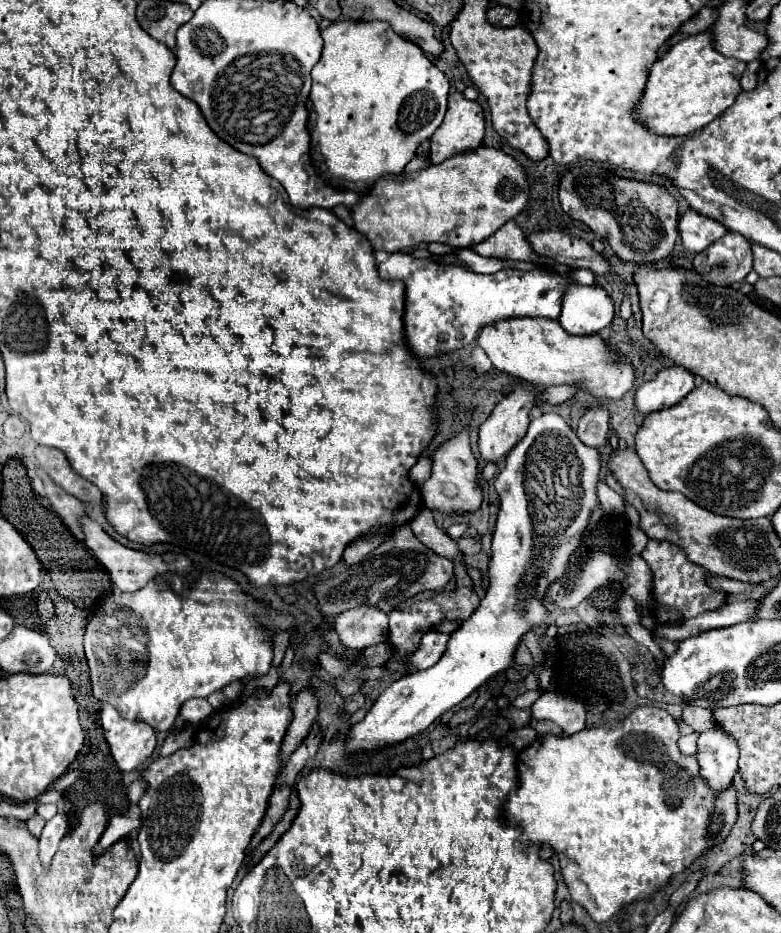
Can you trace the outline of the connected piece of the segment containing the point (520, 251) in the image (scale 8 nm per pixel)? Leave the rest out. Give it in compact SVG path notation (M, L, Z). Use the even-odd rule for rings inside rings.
M509 220L493 236L489 236L487 242L473 246L473 250L481 256L491 256L491 258L507 258L507 260L523 260L523 262L539 260L539 262L546 263L550 270L556 270L561 274L567 272L568 268L564 264L559 264L550 258L535 256L529 250L529 244L527 240L523 240L523 236L525 234L515 224L515 220Z

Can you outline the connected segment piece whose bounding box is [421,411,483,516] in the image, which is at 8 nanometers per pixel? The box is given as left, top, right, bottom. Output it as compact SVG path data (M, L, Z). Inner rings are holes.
M470 411L463 416L463 430L457 438L443 444L441 448L433 450L430 456L432 460L432 473L430 478L421 486L425 508L439 510L447 516L459 516L479 510L483 500L483 490L479 486L479 462L477 456L471 450L469 440L469 423L472 418Z

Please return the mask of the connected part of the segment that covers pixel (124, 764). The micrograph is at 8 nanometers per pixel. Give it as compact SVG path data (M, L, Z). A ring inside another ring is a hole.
M111 704L101 706L101 724L111 756L123 772L137 770L151 758L157 736L149 724L143 724L141 720L123 720Z

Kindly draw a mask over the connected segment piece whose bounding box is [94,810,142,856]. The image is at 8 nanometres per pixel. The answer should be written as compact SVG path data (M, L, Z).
M141 810L138 819L131 819L129 816L111 816L109 818L109 824L107 824L107 828L105 828L105 832L101 836L101 840L99 840L94 848L94 854L96 856L101 855L107 848L117 842L117 840L121 840L123 836L127 836L131 830L140 828L141 824Z

